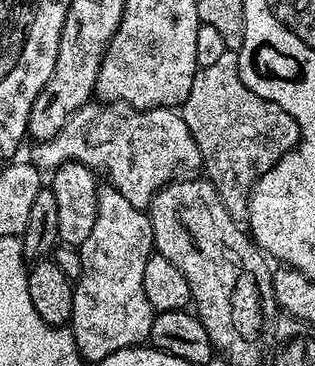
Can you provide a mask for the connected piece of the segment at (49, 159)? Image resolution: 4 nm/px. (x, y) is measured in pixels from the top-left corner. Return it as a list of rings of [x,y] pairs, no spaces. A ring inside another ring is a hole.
[[[89,101],[82,109],[54,133],[54,137],[39,140],[32,151],[30,162],[39,169],[55,169],[66,162],[81,163],[86,165],[91,171],[104,175],[107,182],[130,205],[141,209],[152,206],[152,198],[156,196],[167,183],[173,179],[187,176],[189,173],[196,173],[201,170],[202,160],[200,150],[186,125],[183,114],[179,110],[170,107],[150,107],[147,109],[137,109],[129,103],[104,103],[101,105],[96,101]]]

